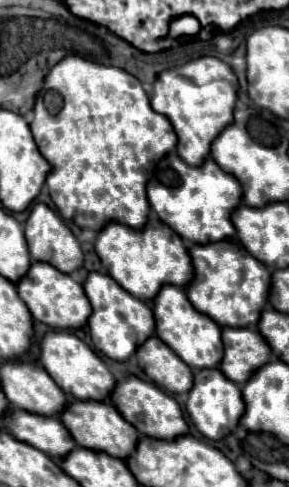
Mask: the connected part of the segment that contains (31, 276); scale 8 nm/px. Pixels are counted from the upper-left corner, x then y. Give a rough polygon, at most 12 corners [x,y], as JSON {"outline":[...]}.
{"outline":[[32,262],[16,290],[32,318],[80,328],[84,288],[52,264]]}

